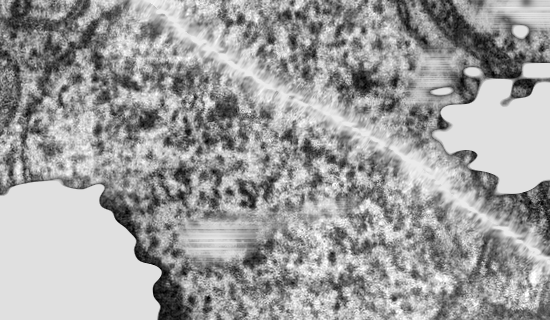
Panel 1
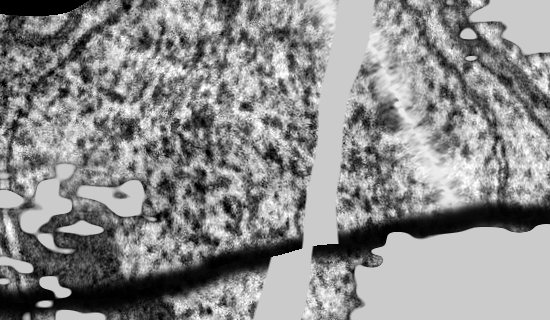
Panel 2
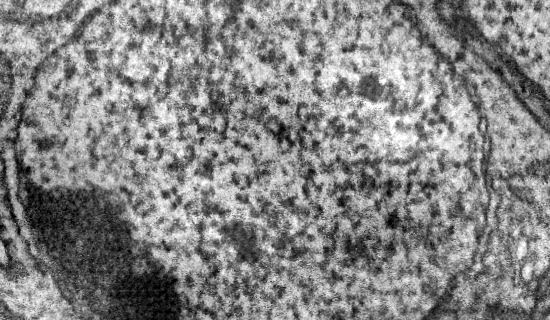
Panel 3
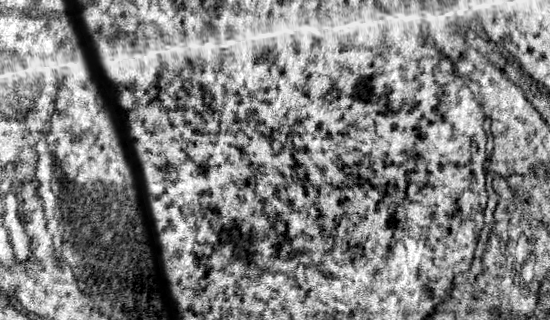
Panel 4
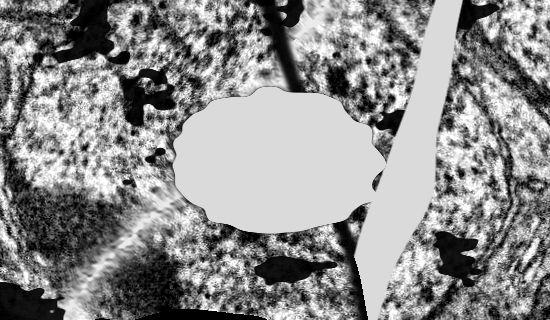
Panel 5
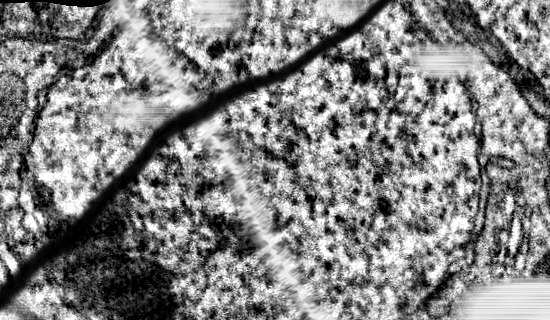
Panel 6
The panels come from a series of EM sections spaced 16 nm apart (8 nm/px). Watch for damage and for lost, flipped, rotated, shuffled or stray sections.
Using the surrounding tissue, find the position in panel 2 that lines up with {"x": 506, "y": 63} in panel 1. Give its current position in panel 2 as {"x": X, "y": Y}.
{"x": 523, "y": 79}

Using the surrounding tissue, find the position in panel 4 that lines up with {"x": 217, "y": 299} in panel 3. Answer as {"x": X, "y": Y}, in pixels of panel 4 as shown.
{"x": 206, "y": 302}

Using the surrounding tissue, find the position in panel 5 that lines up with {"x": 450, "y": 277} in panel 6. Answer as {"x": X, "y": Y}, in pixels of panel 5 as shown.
{"x": 456, "y": 291}

